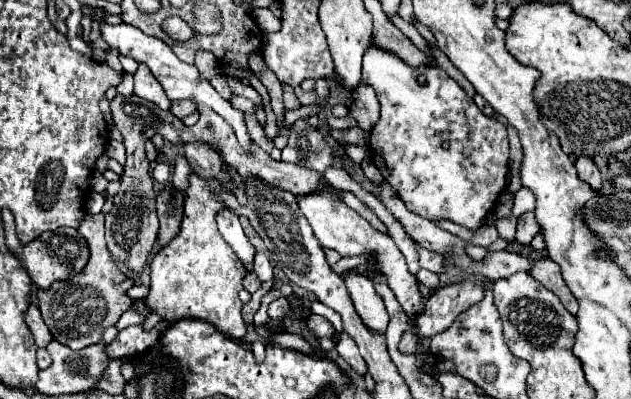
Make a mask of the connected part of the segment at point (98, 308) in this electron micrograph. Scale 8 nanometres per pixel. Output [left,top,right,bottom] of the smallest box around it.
[38,213,134,349]

